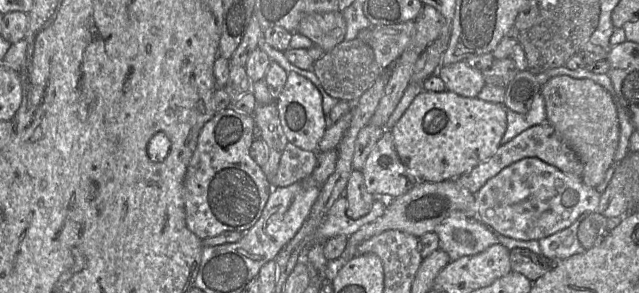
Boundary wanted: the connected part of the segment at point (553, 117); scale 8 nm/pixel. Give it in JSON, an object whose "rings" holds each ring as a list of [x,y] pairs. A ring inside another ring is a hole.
{"rings":[[[560,75],[549,79],[541,88],[547,121],[583,163],[582,181],[596,188],[606,172],[615,165],[614,155],[619,143],[619,122],[610,93],[590,79]]]}

